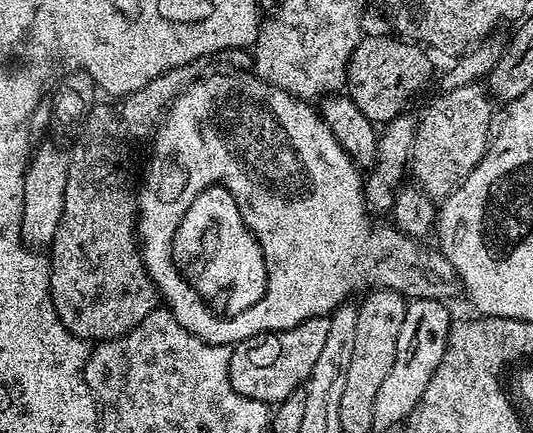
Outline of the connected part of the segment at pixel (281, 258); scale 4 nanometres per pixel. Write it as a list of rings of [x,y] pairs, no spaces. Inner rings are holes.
[[[253,72],[247,74],[199,77],[170,103],[169,115],[153,135],[154,152],[146,166],[142,187],[136,190],[136,233],[142,259],[152,281],[164,272],[164,293],[160,298],[173,318],[200,340],[230,346],[271,330],[287,330],[309,318],[330,316],[338,306],[349,303],[353,294],[395,290],[407,300],[435,298],[444,303],[460,294],[458,273],[443,254],[437,249],[425,250],[419,239],[411,238],[389,221],[372,217],[366,207],[363,175],[348,152],[344,152],[321,113],[315,107],[313,110],[309,101],[295,98]],[[212,180],[222,182],[232,192],[234,200],[240,200],[240,212],[248,216],[248,222],[262,238],[272,276],[266,300],[232,324],[212,320],[168,260],[170,232],[182,214],[182,208]]]

